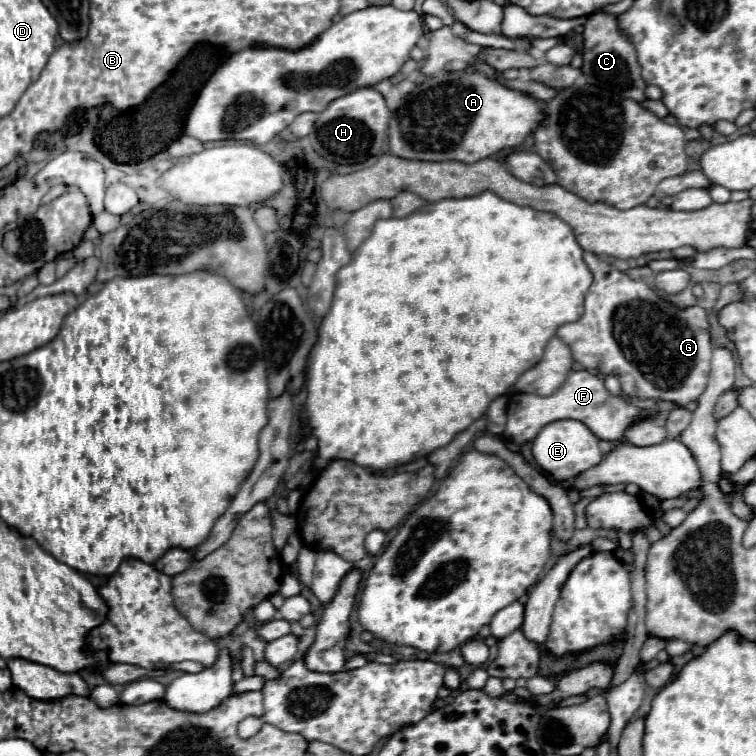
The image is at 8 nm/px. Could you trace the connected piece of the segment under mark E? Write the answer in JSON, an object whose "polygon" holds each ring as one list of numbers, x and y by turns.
{"polygon":[[564,419,546,425,532,443,532,455,540,469,544,469,554,479,574,479,578,473,598,465,602,461,602,451,598,447,598,437,580,421]]}

